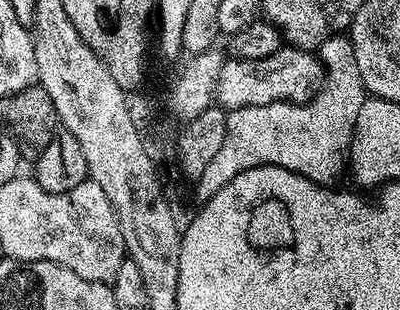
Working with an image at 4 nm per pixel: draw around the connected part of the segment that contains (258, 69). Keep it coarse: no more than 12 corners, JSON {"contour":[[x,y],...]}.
{"contour":[[313,52],[227,60],[216,101],[229,111],[309,102],[324,80]]}

